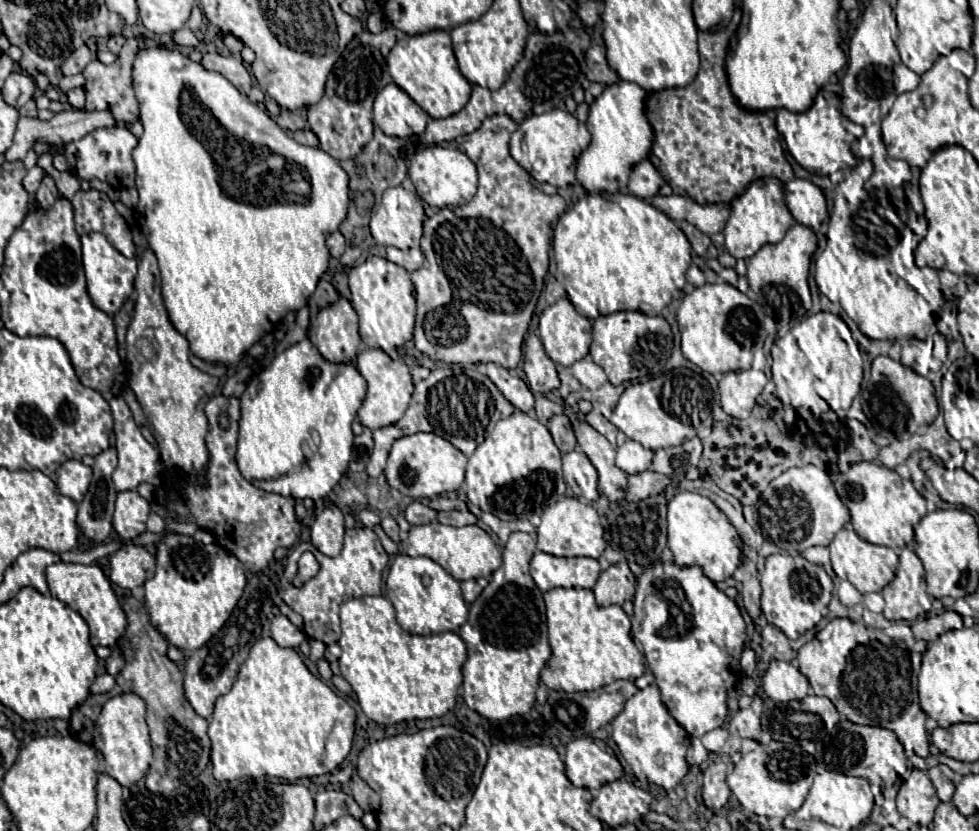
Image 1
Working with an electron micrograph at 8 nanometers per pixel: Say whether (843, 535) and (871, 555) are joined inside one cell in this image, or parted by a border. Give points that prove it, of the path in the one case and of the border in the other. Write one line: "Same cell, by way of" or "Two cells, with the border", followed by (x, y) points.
Same cell, by way of (860, 558)

